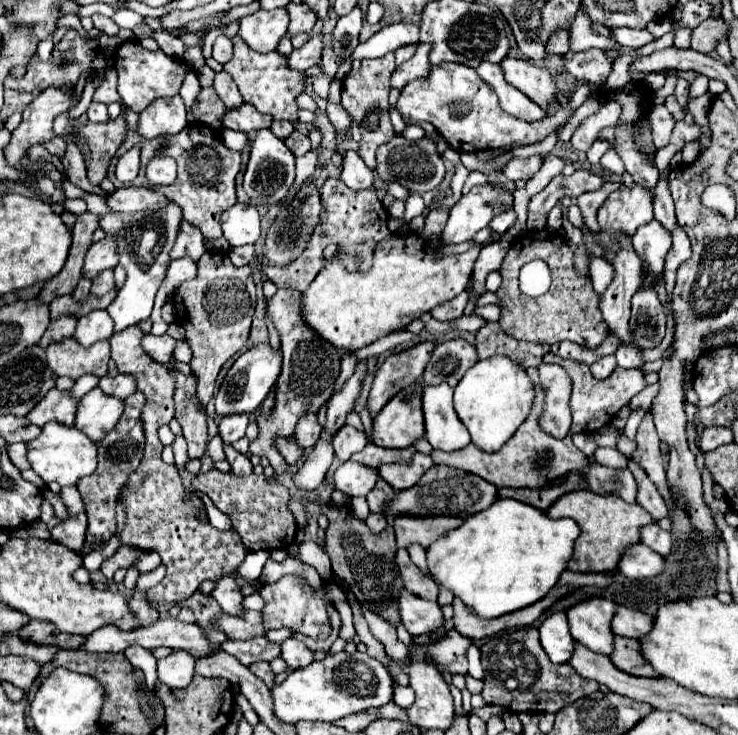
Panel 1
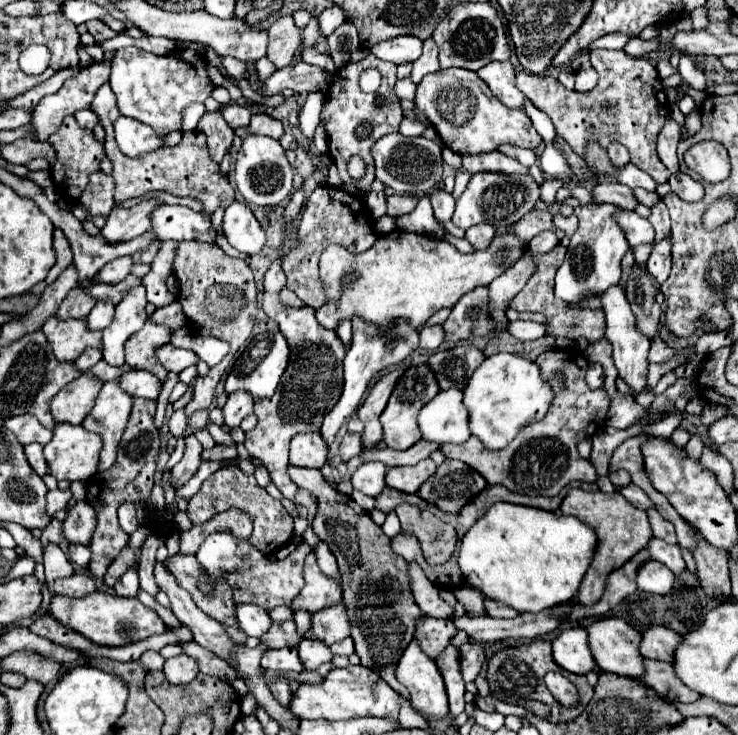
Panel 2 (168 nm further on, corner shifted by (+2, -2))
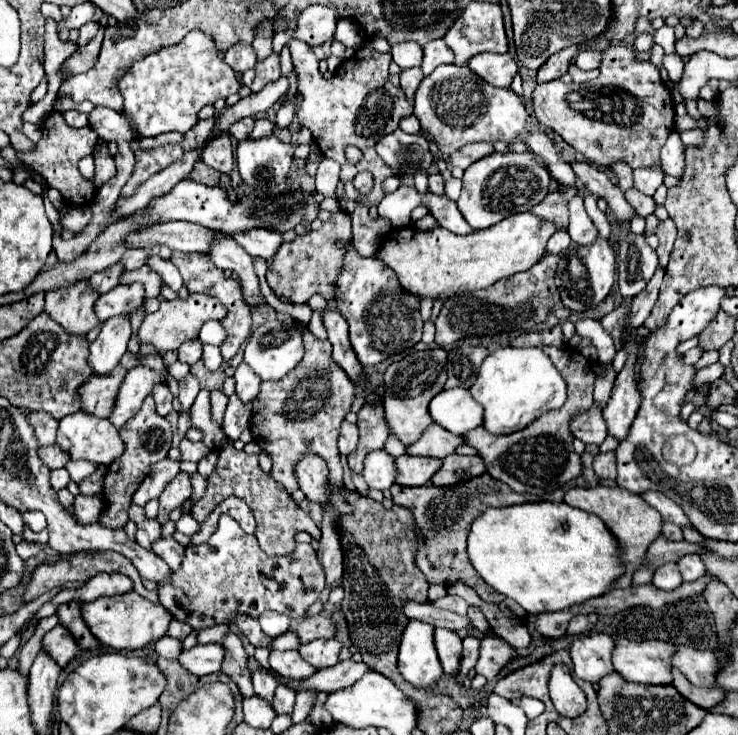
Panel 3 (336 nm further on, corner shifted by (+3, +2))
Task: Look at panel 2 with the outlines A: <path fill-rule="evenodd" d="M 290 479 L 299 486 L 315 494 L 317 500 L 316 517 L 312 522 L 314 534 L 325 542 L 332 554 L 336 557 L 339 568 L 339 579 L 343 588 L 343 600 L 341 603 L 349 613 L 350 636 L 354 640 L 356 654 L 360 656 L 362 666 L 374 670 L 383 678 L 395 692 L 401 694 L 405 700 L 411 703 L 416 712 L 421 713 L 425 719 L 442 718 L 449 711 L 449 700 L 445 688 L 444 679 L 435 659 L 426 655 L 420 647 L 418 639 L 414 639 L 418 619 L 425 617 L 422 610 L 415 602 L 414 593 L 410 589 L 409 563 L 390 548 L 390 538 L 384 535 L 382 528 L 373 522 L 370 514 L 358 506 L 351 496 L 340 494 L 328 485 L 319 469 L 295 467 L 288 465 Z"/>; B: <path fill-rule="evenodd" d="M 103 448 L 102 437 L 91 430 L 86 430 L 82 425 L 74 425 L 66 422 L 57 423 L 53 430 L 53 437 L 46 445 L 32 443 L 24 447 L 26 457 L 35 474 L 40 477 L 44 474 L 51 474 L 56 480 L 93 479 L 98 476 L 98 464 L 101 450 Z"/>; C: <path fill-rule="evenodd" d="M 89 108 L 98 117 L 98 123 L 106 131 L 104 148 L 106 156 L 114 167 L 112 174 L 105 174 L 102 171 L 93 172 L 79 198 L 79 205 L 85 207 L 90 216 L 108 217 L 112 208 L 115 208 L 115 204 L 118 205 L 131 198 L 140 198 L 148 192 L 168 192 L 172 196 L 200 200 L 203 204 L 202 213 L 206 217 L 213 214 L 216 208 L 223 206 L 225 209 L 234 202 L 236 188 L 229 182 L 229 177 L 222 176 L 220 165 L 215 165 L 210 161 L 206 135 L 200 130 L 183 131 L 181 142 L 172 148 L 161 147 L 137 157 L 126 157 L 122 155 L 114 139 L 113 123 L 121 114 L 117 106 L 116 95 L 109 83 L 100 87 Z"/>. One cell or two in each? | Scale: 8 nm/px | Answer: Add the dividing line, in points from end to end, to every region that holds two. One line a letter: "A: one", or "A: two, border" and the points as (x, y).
A: two, border (413, 639), (403, 650), (394, 671), (395, 677), (408, 691), (411, 702)
B: two, border (43, 445), (42, 453), (49, 473)
C: two, border (111, 174), (114, 182), (113, 201), (115, 203)

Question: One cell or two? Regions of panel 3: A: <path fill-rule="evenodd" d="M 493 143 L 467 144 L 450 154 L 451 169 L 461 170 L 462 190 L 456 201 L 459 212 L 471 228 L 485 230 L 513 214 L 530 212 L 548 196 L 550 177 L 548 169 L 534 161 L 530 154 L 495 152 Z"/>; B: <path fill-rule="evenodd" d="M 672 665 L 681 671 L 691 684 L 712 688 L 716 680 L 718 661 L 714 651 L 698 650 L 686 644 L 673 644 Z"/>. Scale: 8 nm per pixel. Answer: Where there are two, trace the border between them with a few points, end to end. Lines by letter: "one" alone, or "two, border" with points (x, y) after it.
A: two, border (494, 152), (474, 161), (461, 172)
B: one

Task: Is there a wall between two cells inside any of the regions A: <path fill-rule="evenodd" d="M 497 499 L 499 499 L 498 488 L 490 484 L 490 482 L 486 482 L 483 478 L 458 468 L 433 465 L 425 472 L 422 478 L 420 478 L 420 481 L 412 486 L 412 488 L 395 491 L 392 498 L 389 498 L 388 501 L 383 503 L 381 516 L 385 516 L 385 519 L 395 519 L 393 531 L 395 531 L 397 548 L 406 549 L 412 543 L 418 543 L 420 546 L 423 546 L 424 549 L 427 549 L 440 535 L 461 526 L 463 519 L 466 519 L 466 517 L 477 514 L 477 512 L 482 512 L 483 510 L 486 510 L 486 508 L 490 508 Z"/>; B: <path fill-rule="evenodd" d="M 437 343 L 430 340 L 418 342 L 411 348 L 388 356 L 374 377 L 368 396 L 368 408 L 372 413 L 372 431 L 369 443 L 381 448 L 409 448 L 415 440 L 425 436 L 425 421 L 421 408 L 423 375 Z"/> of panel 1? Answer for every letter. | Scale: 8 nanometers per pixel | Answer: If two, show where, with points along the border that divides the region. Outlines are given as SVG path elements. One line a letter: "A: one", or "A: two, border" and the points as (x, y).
A: two, border (395, 519), (402, 515), (416, 516), (418, 518), (447, 515), (457, 516), (462, 519)
B: two, border (422, 377), (400, 389), (374, 417)

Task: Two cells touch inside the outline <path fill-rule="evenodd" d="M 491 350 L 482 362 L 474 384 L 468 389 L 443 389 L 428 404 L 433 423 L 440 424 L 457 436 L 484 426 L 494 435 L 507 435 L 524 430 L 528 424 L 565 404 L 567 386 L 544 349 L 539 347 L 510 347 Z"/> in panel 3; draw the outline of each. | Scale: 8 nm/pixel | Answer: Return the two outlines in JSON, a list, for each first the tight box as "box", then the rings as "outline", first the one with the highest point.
[{"box":[469,347,567,435],"outline":[[[510,347],[491,350],[482,362],[474,384],[469,387],[473,400],[483,408],[485,430],[494,435],[507,435],[524,430],[528,424],[565,404],[567,386],[544,349]]]},{"box":[428,389,483,436],"outline":[[[443,389],[428,404],[433,423],[440,424],[457,436],[482,426],[483,408],[473,400],[469,389]]]}]

